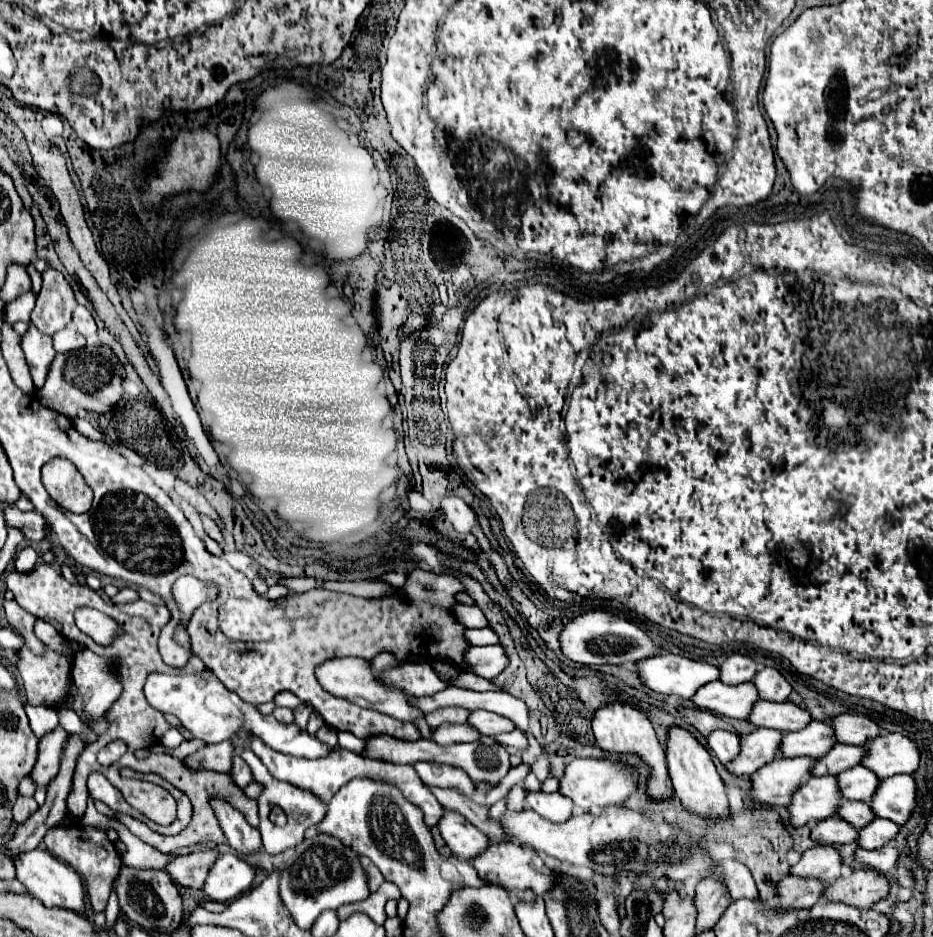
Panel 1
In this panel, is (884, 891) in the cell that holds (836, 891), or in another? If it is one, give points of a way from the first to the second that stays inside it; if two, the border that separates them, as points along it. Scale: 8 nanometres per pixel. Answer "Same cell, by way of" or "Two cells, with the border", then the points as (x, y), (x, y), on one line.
Same cell, by way of (858, 882)

